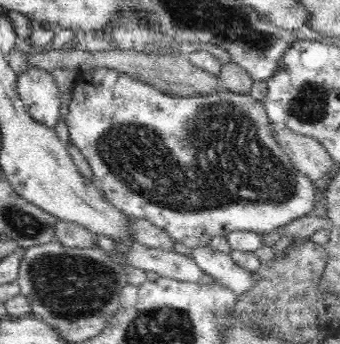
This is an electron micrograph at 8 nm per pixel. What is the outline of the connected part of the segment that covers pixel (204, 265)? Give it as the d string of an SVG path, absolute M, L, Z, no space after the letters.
M202 246L192 249L192 257L203 272L211 275L217 284L233 291L237 298L255 286L255 272L239 266L229 254Z

